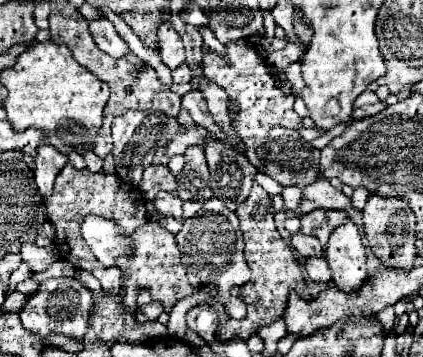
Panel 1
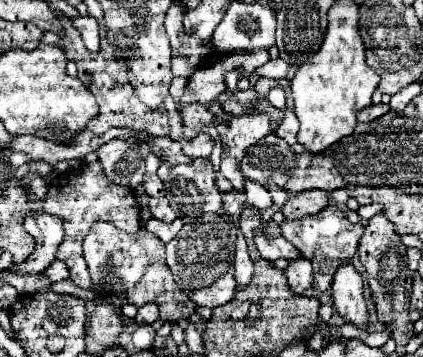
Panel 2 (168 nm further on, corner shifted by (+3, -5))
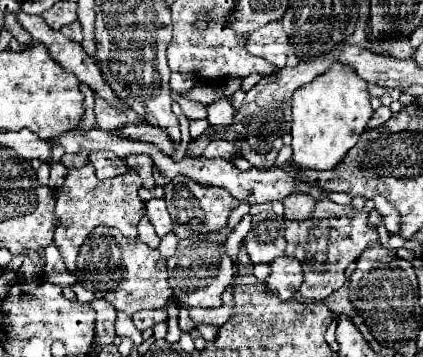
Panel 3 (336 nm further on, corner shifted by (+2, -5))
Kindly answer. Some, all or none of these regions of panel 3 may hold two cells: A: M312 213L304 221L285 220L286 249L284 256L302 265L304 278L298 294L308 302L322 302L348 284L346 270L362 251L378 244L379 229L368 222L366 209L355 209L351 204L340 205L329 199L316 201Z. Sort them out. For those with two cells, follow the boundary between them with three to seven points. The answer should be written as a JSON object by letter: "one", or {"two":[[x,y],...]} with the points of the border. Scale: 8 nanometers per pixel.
{"A":"one"}

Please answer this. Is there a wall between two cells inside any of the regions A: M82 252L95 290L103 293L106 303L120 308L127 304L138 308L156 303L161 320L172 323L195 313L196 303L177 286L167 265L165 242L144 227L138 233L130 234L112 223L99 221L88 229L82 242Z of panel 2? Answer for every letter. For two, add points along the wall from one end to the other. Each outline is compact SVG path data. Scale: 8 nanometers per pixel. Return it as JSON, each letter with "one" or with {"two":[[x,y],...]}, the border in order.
{"A":"one"}

